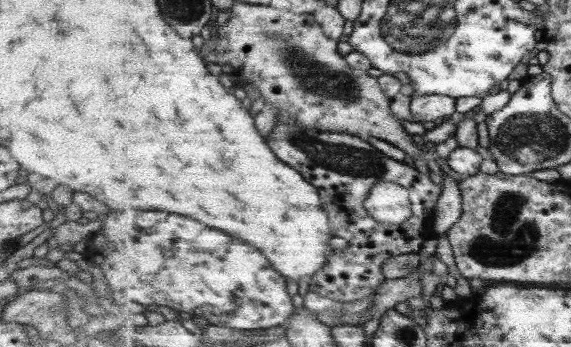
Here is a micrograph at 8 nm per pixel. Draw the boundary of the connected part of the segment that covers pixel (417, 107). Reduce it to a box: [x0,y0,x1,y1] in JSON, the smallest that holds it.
[411,95,458,126]

